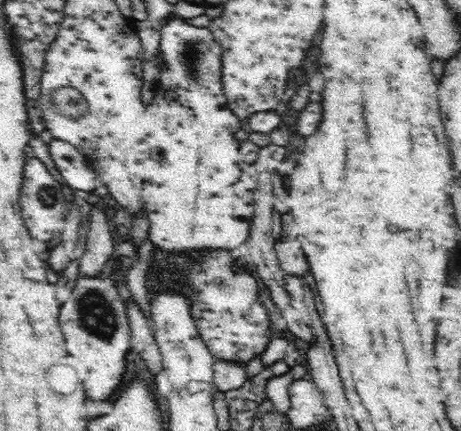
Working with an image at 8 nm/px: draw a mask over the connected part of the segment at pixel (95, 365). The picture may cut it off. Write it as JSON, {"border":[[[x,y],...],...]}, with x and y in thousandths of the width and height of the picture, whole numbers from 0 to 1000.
{"border":[[[184,640],[171,643],[145,698],[130,708],[126,745],[143,787],[141,800],[148,800],[148,824],[156,824],[169,879],[182,889],[187,921],[200,930],[230,930],[243,921],[273,865],[284,763],[271,708],[275,703],[260,691],[243,647]]]}

